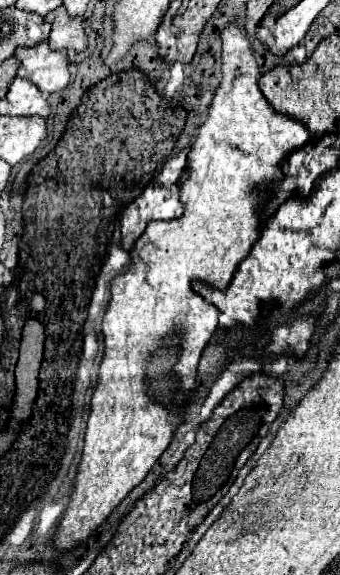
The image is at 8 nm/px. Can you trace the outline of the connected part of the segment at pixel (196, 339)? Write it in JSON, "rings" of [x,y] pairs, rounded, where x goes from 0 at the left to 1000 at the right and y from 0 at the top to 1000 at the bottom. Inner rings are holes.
{"rings":[[[676,40],[653,57],[653,144],[635,155],[635,165],[612,186],[612,203],[582,224],[571,252],[553,266],[547,297],[535,301],[529,346],[541,353],[535,377],[512,384],[453,384],[429,395],[418,416],[382,437],[382,468],[329,485],[324,499],[324,527],[312,534],[300,555],[300,579],[306,579],[306,624],[294,631],[288,666],[271,683],[265,697],[265,729],[247,760],[247,788],[229,809],[229,826],[218,840],[218,854],[194,878],[194,889],[171,910],[171,923],[153,934],[153,944],[171,958],[212,958],[247,948],[271,927],[318,903],[329,885],[353,878],[353,871],[435,826],[453,805],[500,774],[512,750],[541,732],[553,690],[576,670],[576,638],[594,607],[629,583],[641,569],[647,541],[594,520],[576,506],[565,506],[571,489],[594,489],[629,503],[659,506],[712,450],[735,440],[735,430],[759,416],[759,360],[776,353],[776,336],[753,329],[771,315],[829,311],[824,283],[841,277],[865,259],[882,259],[894,249],[912,245],[912,228],[847,200],[806,193],[806,186],[782,176],[759,151],[759,110],[735,71],[712,50]],[[524,586],[529,617],[518,656],[529,666],[529,680],[518,680],[500,694],[506,711],[494,701],[476,701],[435,683],[429,663],[429,638],[441,624],[459,617],[465,607],[482,603],[488,590]]]}

